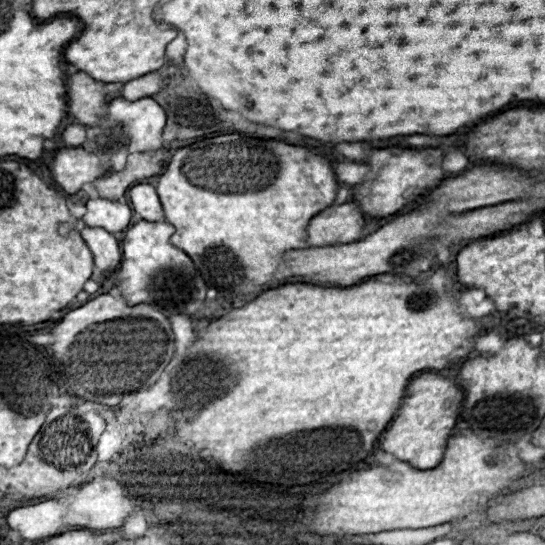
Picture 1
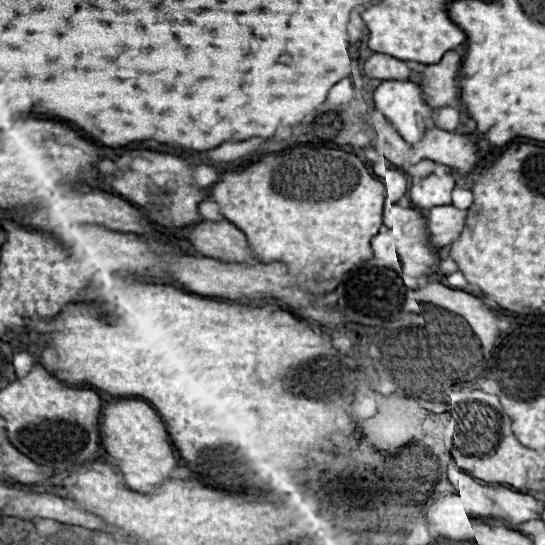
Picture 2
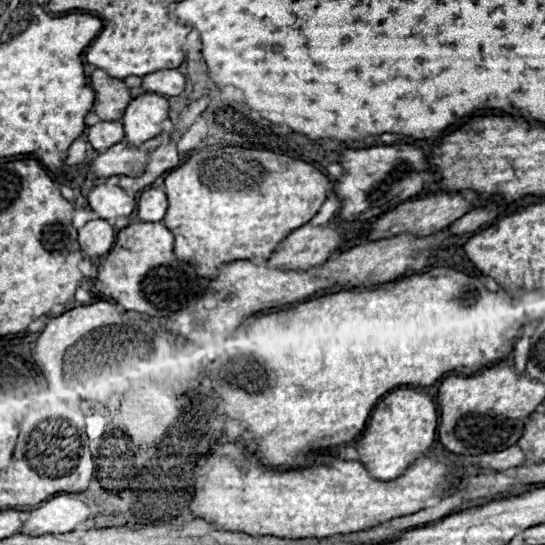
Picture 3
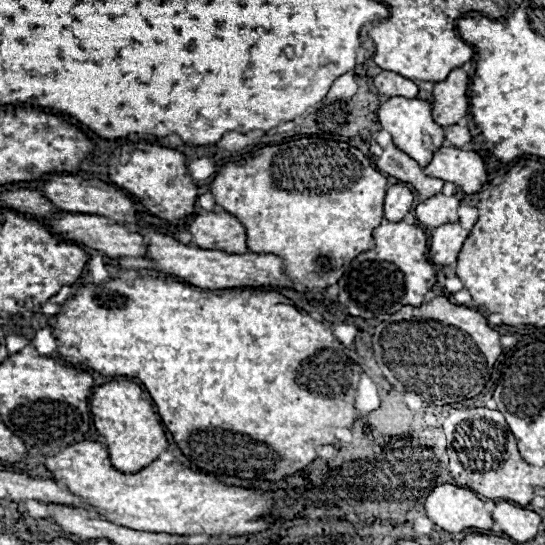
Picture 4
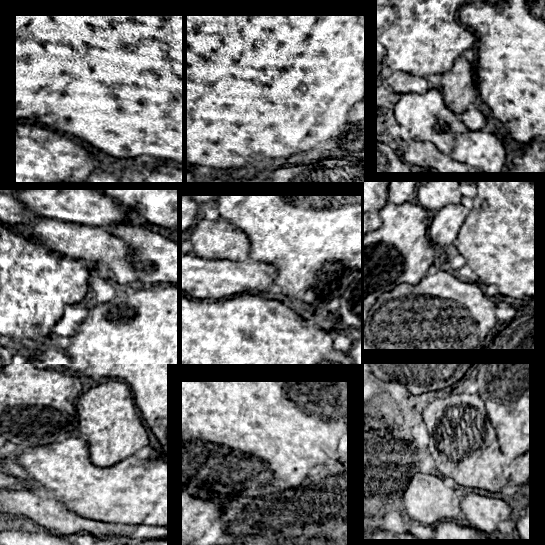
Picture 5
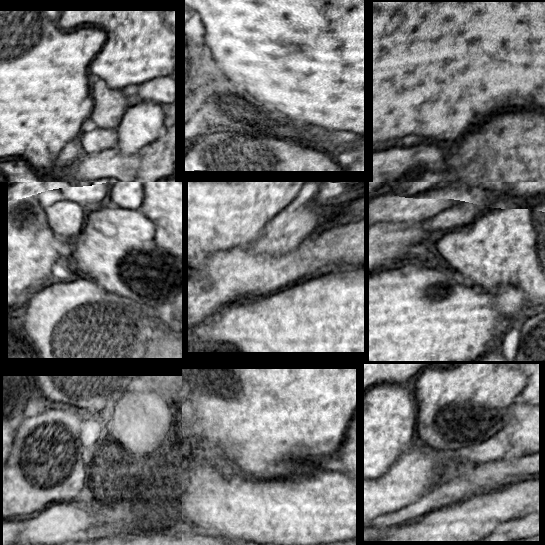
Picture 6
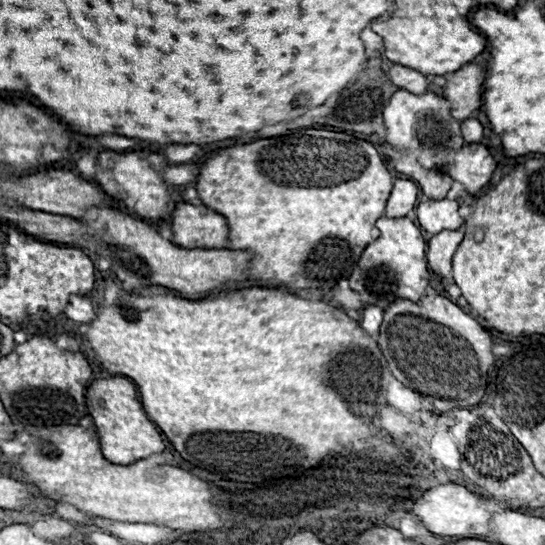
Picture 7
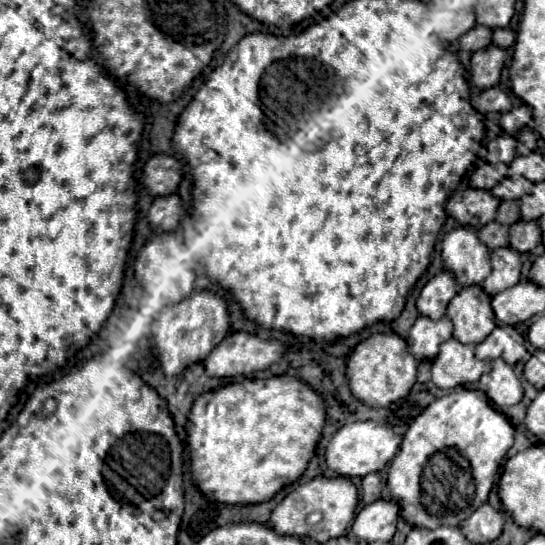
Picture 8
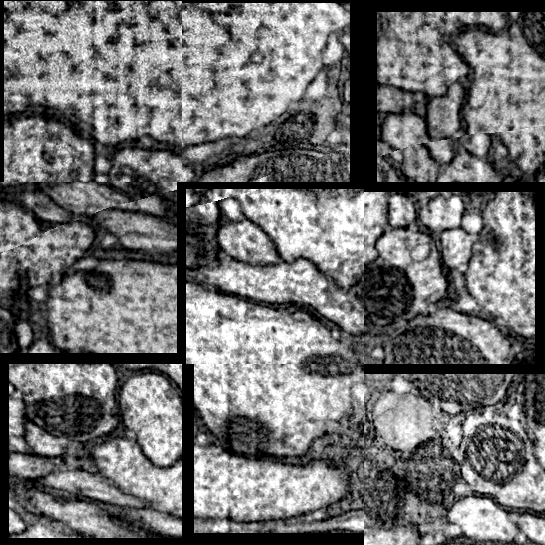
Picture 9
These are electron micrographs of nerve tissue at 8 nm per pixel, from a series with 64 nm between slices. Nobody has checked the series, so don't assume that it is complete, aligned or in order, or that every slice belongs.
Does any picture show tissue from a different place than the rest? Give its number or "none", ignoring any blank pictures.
8

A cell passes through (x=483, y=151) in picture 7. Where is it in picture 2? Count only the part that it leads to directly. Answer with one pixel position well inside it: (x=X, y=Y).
(x=447, y=148)

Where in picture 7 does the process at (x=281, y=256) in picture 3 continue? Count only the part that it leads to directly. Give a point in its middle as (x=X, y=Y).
(x=188, y=225)

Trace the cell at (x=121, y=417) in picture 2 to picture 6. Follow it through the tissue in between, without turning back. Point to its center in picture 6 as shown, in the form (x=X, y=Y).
(x=384, y=420)

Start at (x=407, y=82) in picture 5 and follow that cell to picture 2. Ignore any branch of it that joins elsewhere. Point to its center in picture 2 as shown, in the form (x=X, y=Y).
(x=381, y=67)

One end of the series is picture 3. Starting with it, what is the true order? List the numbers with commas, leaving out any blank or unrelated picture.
3, 6, 9, 2, 4, 5, 1, 7

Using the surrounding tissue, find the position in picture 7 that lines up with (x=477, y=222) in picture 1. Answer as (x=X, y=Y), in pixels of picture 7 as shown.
(x=72, y=231)

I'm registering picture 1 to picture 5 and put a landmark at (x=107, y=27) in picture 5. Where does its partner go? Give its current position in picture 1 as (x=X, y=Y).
(x=444, y=2)

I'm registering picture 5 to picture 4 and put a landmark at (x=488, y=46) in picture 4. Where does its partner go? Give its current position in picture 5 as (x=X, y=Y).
(x=484, y=31)

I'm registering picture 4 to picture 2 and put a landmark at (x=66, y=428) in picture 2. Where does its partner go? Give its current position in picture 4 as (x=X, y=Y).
(x=60, y=411)

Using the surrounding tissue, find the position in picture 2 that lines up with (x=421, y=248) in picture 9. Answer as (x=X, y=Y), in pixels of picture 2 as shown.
(x=413, y=224)

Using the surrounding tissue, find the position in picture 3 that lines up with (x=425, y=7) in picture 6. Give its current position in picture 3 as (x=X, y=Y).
(x=392, y=2)

